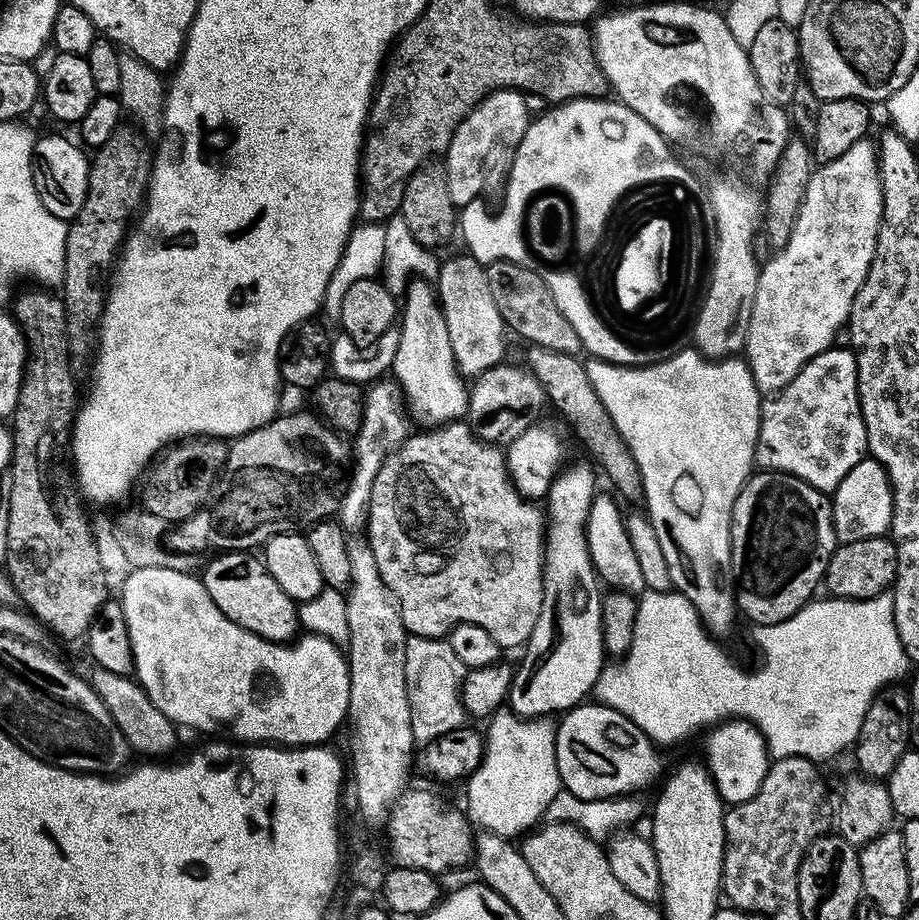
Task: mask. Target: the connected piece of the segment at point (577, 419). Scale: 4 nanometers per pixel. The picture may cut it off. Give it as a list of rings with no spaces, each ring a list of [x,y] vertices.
[[[529,347],[527,367],[544,388],[547,403],[552,404],[564,415],[565,420],[576,430],[581,442],[588,447],[588,452],[600,463],[599,471],[608,475],[608,480],[617,488],[621,501],[629,500],[632,506],[644,504],[644,483],[638,470],[638,462],[634,462],[634,454],[626,446],[626,442],[618,434],[606,406],[602,406],[602,398],[594,390],[590,382],[590,374],[585,361],[580,356],[558,354],[558,350]]]

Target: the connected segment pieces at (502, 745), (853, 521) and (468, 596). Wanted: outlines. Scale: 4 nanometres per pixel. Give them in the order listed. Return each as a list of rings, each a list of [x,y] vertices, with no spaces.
[[[511,710],[497,712],[487,724],[480,769],[466,780],[466,815],[473,825],[481,824],[483,831],[516,838],[545,819],[550,802],[562,789],[555,760],[557,725],[548,718],[521,719]]]
[[[865,458],[842,478],[832,502],[832,524],[836,527],[836,539],[854,542],[862,538],[885,535],[892,526],[892,487],[883,466],[876,460]]]
[[[464,422],[442,424],[431,430],[420,430],[417,436],[416,433],[409,435],[395,452],[391,452],[384,459],[370,490],[366,539],[374,554],[374,562],[378,562],[378,574],[382,582],[386,582],[388,592],[400,607],[404,628],[413,636],[444,638],[460,624],[473,624],[482,626],[482,630],[486,630],[486,634],[490,634],[490,638],[494,638],[494,642],[498,642],[501,649],[516,647],[519,649],[524,646],[531,636],[531,631],[534,630],[538,614],[542,611],[545,529],[545,509],[539,503],[524,499],[508,479],[505,453],[497,445],[486,444],[479,440],[471,427]]]

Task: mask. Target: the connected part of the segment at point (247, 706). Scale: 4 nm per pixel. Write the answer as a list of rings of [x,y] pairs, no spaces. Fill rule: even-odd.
[[[139,568],[124,578],[124,588],[119,597],[120,609],[124,611],[124,625],[128,631],[128,650],[132,654],[132,666],[135,679],[143,686],[145,694],[170,718],[173,724],[188,728],[197,728],[200,732],[229,732],[231,739],[236,742],[251,742],[253,744],[275,744],[277,746],[320,746],[339,730],[340,724],[345,723],[350,702],[350,674],[345,653],[337,644],[324,636],[311,634],[301,635],[299,638],[286,644],[275,644],[263,640],[258,634],[230,622],[218,606],[210,598],[204,588],[203,579],[197,578],[191,572],[160,568]]]

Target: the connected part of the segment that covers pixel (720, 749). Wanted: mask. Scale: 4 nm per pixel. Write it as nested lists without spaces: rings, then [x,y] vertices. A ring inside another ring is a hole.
[[[726,720],[715,725],[708,734],[708,741],[704,744],[704,752],[708,755],[706,767],[716,783],[721,800],[731,806],[754,798],[754,794],[758,794],[758,786],[762,786],[766,778],[770,763],[762,733],[747,720]]]

